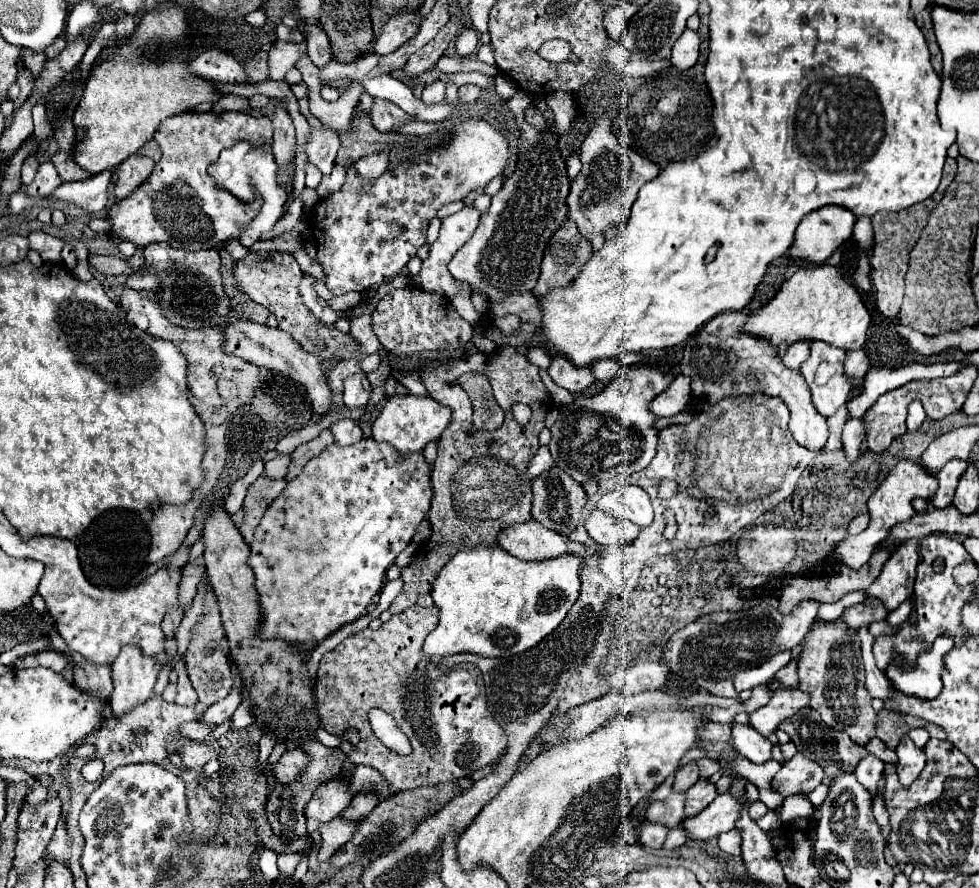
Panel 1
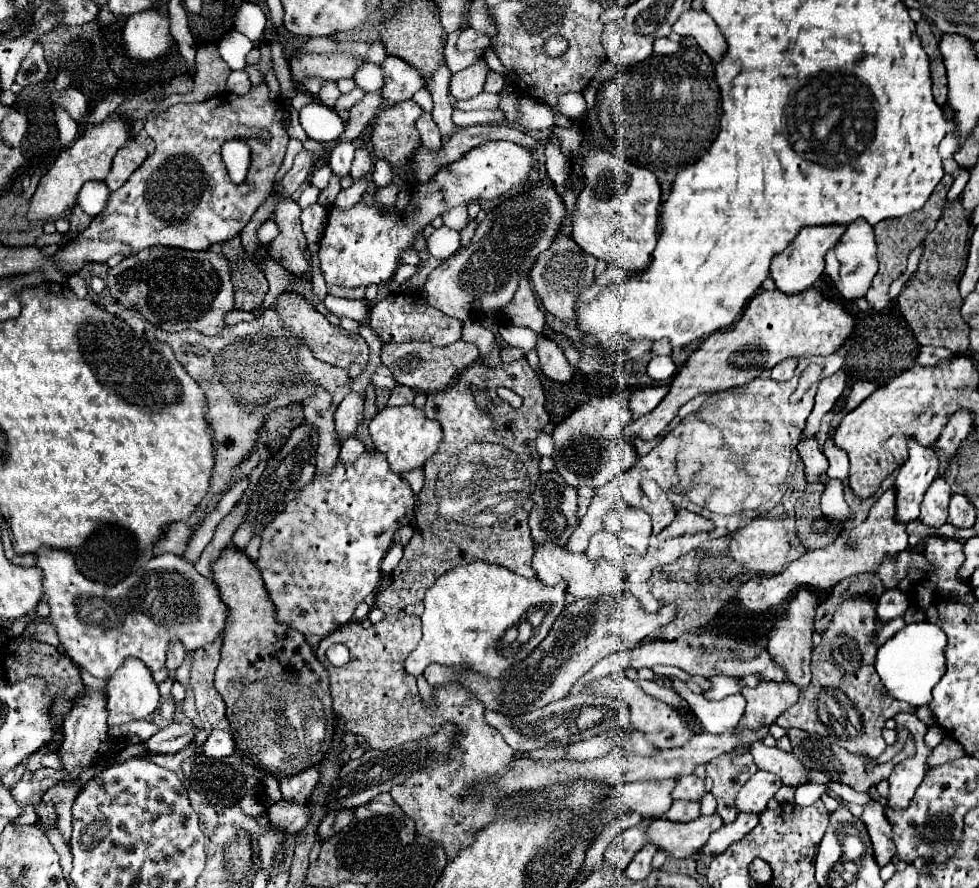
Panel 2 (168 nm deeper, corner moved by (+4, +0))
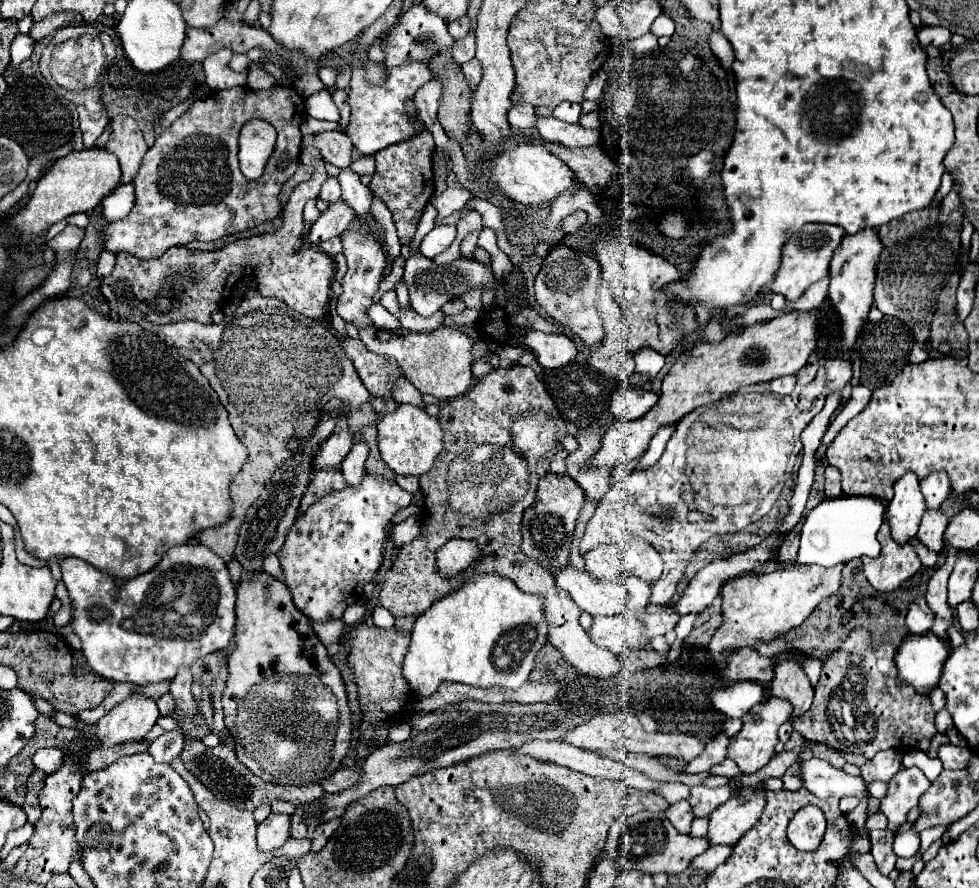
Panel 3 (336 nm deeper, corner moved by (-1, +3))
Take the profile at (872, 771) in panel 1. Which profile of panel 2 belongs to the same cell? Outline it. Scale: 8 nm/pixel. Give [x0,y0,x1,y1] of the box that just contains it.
[863,803,895,867]

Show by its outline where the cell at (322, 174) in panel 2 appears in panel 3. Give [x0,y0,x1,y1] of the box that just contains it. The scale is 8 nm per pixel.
[320,176,340,204]

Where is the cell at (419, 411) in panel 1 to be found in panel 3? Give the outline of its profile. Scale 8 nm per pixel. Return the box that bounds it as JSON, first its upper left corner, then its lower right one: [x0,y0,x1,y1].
[378,404,442,476]

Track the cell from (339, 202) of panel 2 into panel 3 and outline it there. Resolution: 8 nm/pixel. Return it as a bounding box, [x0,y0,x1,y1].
[308,200,356,246]

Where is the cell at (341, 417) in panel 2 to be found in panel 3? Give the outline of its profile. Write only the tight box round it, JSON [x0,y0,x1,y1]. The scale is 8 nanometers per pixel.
[314,426,354,470]

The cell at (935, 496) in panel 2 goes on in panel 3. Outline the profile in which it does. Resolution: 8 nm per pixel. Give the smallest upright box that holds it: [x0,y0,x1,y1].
[916,508,948,552]

